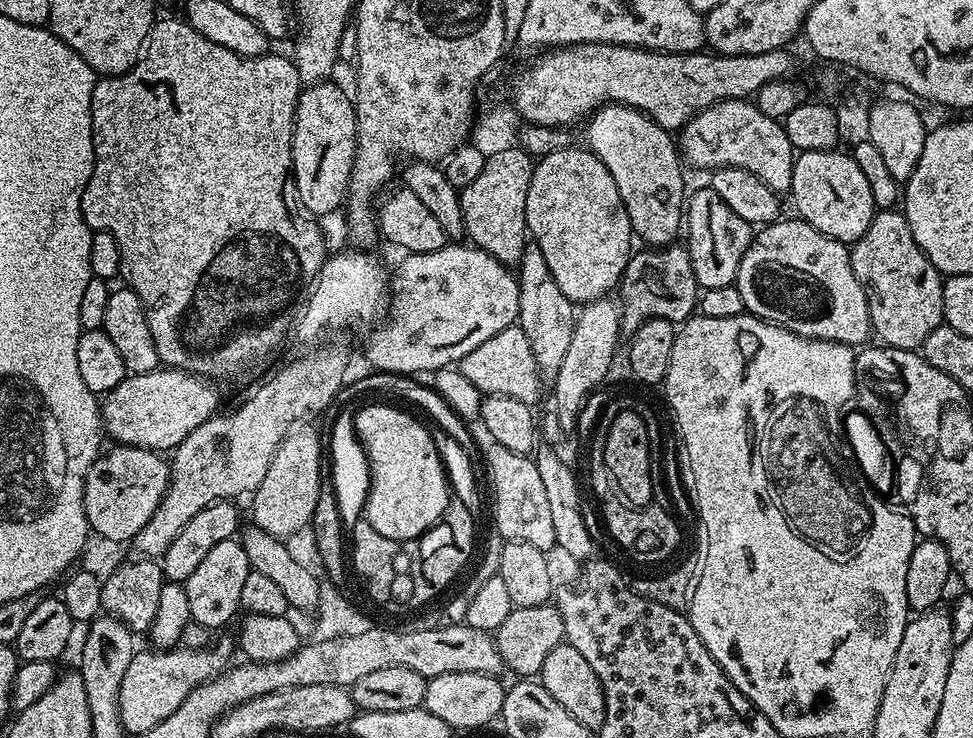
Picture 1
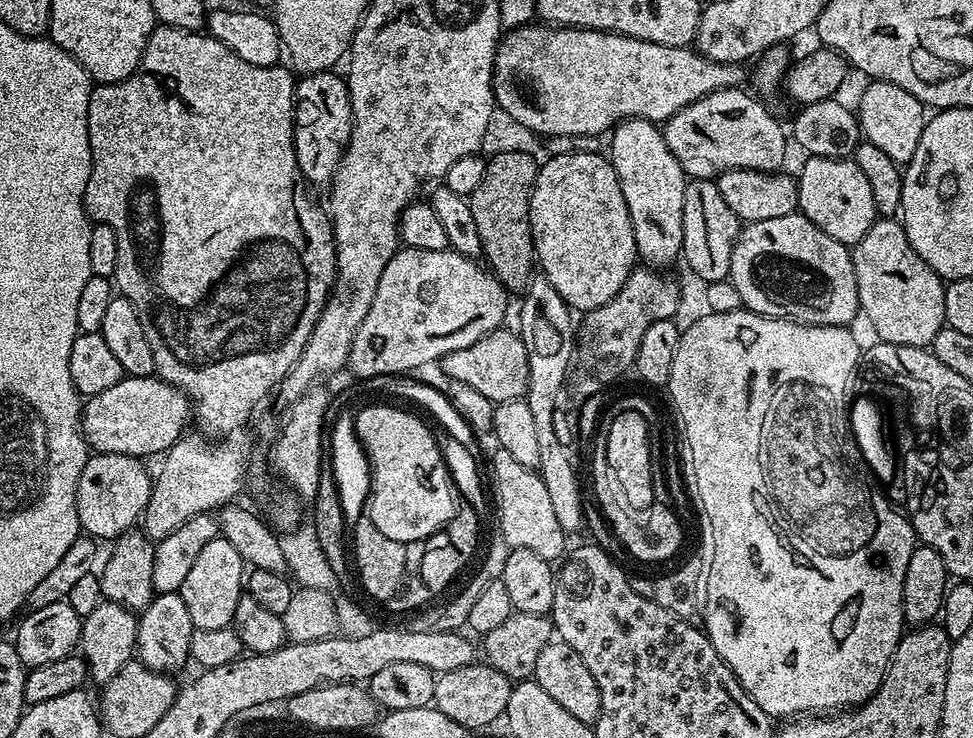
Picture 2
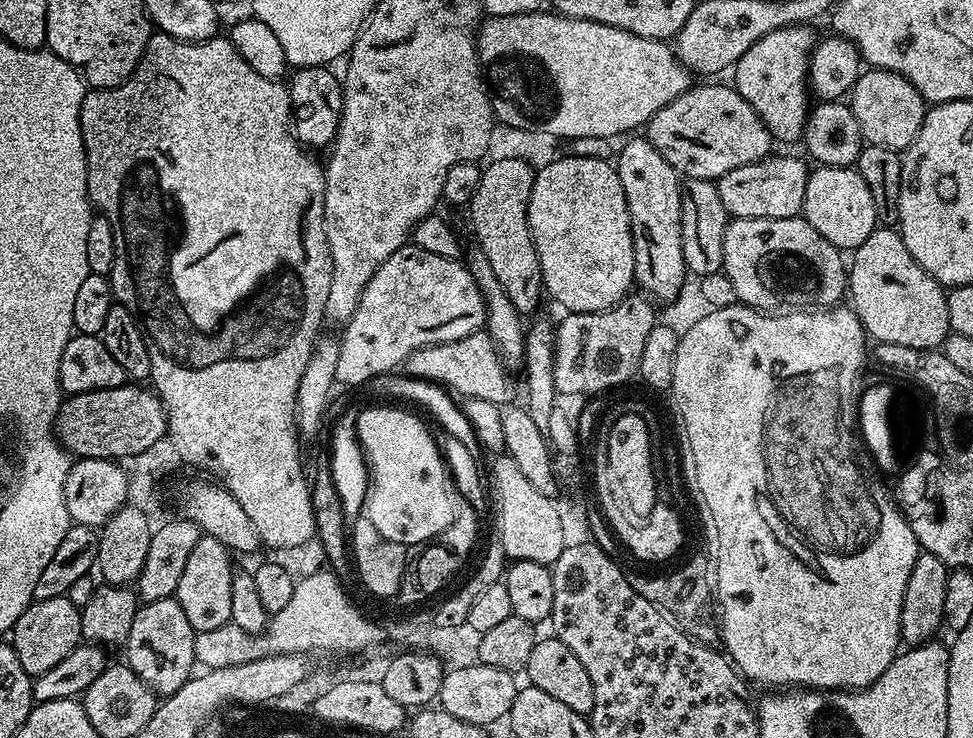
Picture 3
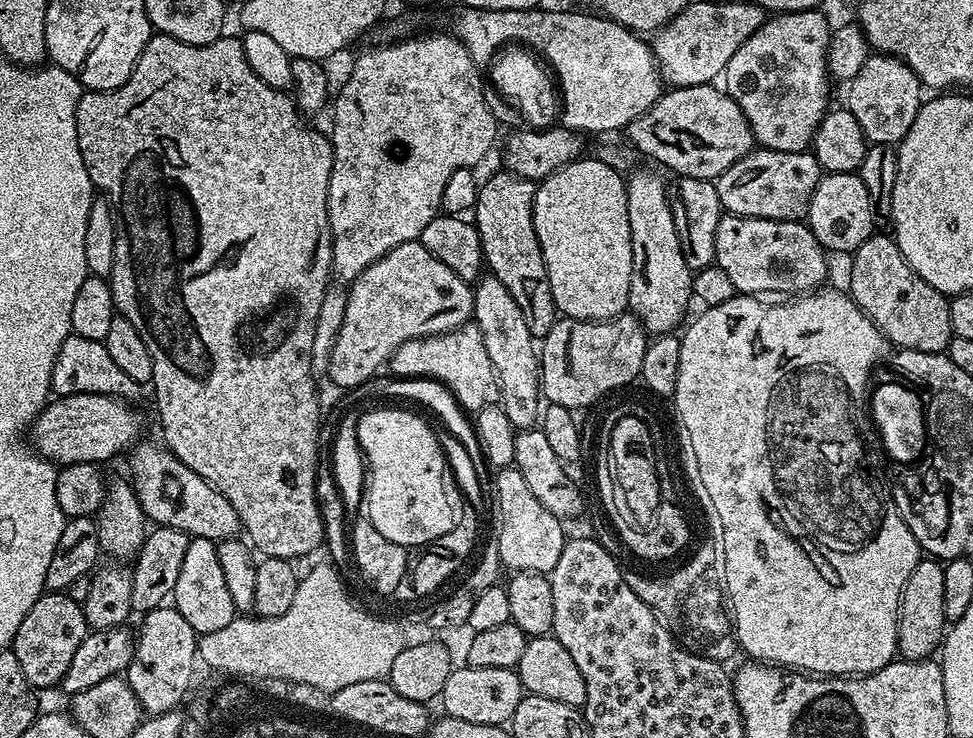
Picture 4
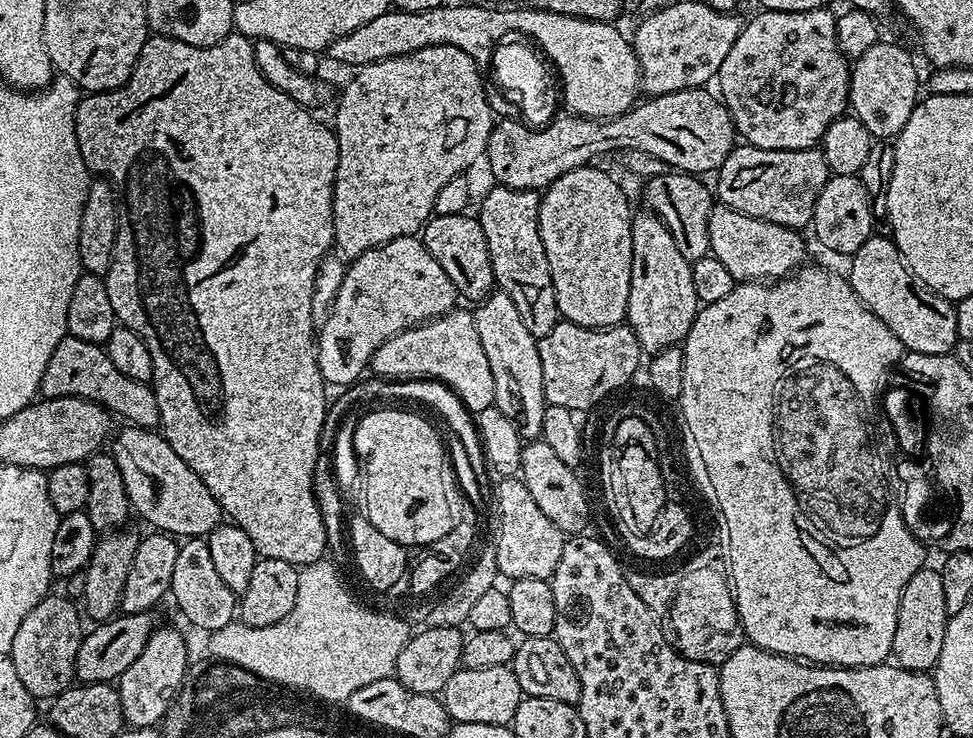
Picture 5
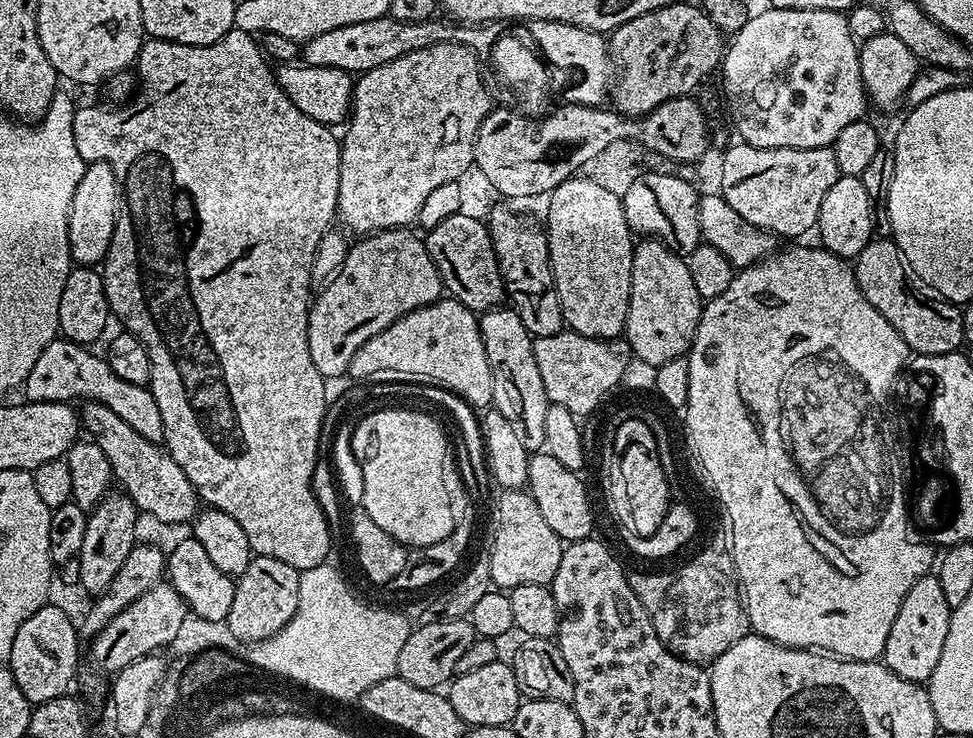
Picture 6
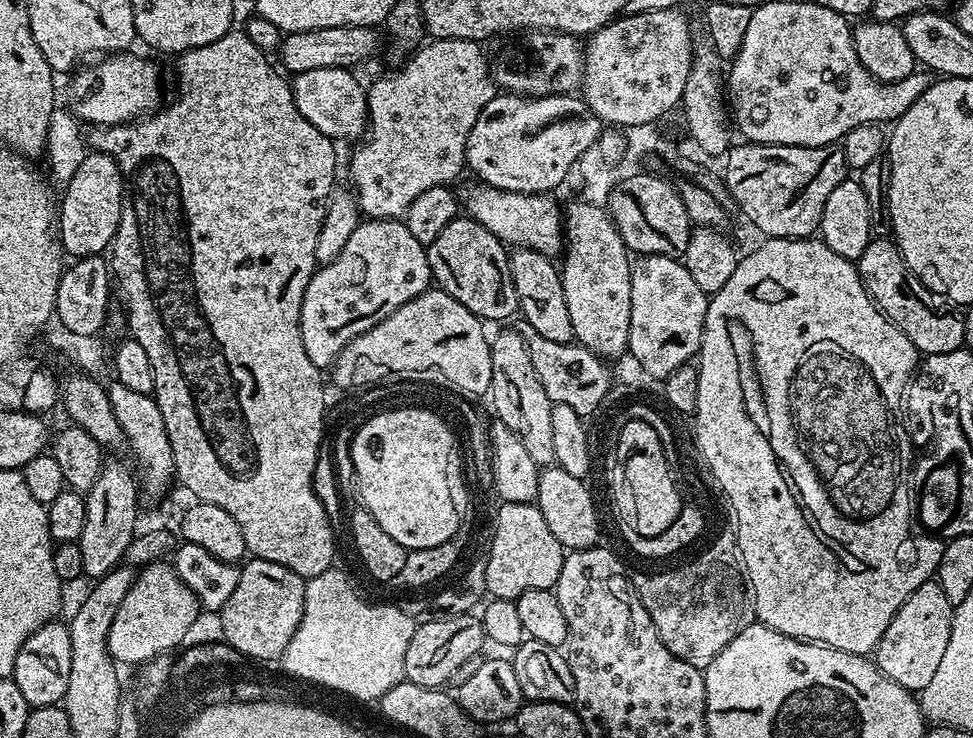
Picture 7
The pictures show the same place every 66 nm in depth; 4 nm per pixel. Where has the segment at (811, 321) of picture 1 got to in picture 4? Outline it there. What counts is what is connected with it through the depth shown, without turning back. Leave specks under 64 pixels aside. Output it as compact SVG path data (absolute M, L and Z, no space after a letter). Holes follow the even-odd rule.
M724 214L718 222L714 246L715 267L726 270L730 282L734 282L740 294L807 294L817 291L827 281L824 280L828 276L826 250L818 238L814 238L807 223L798 220L767 220Z

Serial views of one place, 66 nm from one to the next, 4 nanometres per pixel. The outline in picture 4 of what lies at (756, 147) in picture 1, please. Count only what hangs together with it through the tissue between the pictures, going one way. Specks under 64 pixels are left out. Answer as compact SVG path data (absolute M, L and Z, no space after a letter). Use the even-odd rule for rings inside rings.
M715 83L672 88L665 91L650 110L646 110L626 129L627 139L634 144L644 158L657 160L661 169L669 168L677 177L689 176L699 180L715 181L734 162L753 151L754 139L751 124L734 98L728 96L723 87Z

